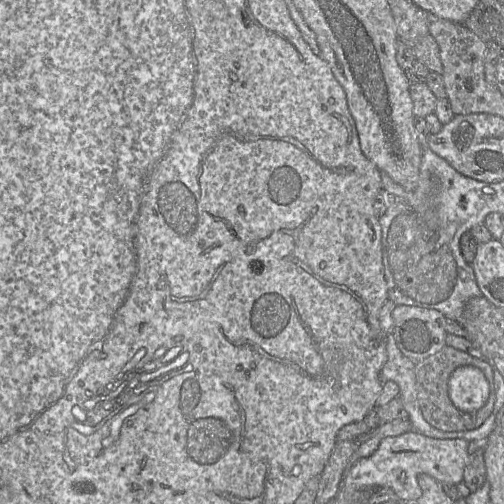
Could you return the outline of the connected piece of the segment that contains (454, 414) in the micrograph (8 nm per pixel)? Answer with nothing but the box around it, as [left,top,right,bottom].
[415,346,496,432]

